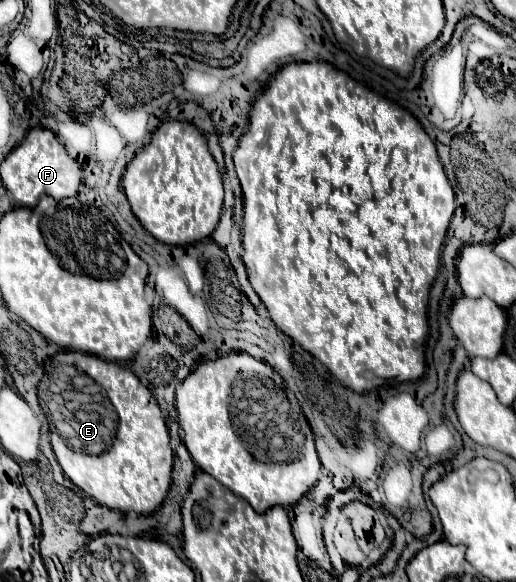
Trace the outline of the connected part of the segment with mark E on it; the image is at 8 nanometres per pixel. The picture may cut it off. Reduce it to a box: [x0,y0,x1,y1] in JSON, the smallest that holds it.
[39,352,173,514]

